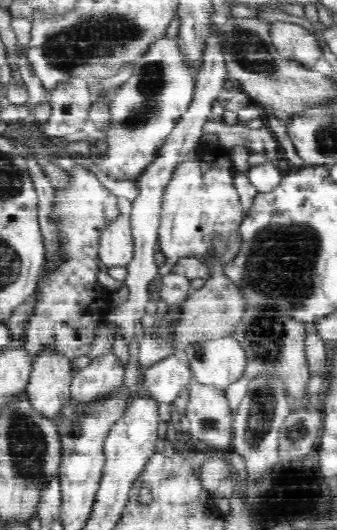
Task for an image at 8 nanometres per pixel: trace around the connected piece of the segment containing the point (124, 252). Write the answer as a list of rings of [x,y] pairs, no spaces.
[[[121,214],[112,227],[101,236],[101,261],[107,267],[126,266],[134,258],[134,240],[130,233],[129,217]]]

